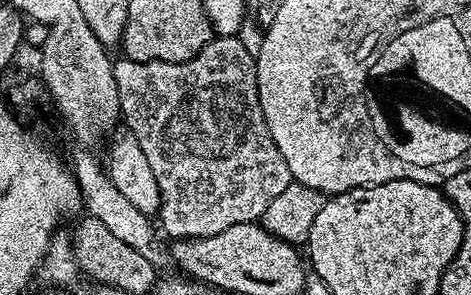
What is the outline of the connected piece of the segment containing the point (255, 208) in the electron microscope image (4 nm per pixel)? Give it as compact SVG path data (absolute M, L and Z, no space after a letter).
M213 37L190 61L181 63L167 63L166 61L134 61L123 57L117 58L112 64L114 69L114 85L118 89L120 114L123 126L142 145L142 153L146 153L146 161L154 173L154 181L158 181L160 190L160 209L158 223L164 226L169 240L201 239L214 237L214 233L222 233L222 229L230 229L230 225L255 223L263 220L266 205L278 197L286 189L286 185L293 183L290 169L286 169L286 161L282 161L282 153L278 153L278 145L274 145L274 137L270 137L270 129L266 125L266 117L262 113L262 105L258 97L258 81L256 80L255 54L243 43L240 37Z

